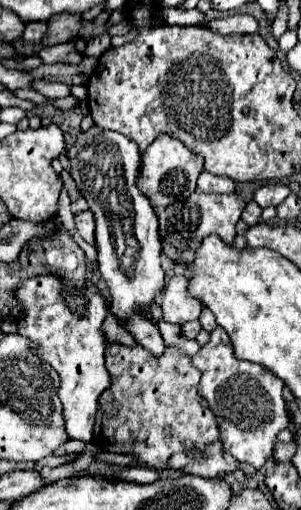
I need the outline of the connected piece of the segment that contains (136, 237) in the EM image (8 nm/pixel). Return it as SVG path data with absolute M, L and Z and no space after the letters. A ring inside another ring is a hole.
M97 125L87 133L81 133L67 153L71 163L69 171L97 219L95 245L99 251L99 271L109 287L111 311L121 327L125 327L131 315L143 317L143 313L149 313L153 299L165 289L157 215L149 199L135 185L139 155L141 153L131 139L121 133L97 129Z

